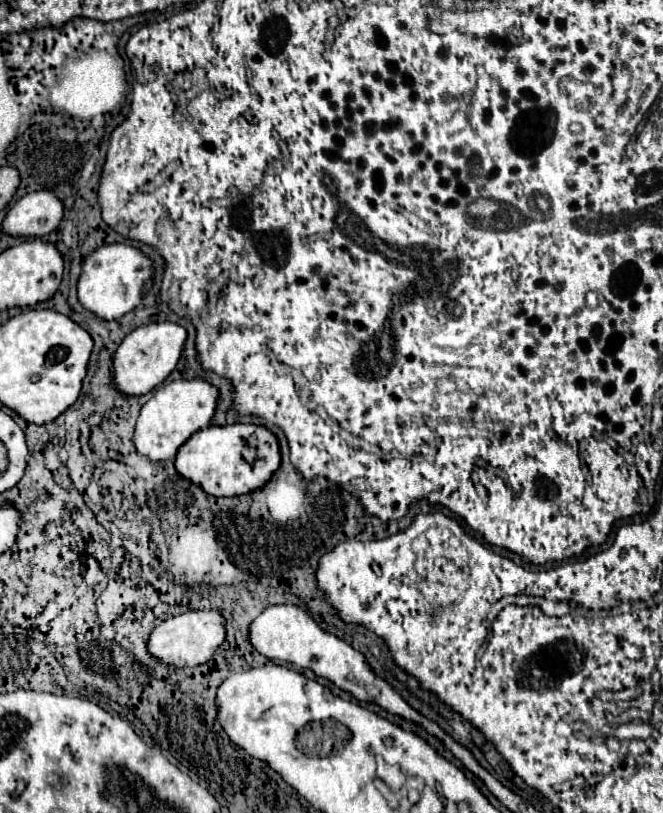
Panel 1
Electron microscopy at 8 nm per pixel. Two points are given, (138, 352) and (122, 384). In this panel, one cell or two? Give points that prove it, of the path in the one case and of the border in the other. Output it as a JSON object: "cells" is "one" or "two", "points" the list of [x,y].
{"cells":"one","points":[[135,369]]}

